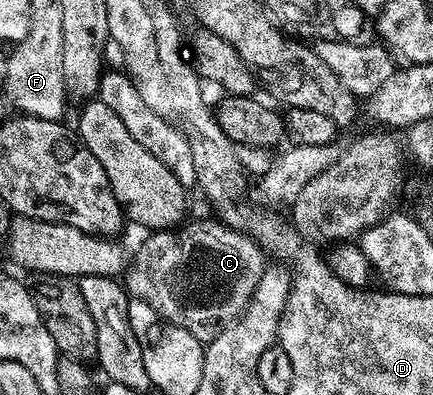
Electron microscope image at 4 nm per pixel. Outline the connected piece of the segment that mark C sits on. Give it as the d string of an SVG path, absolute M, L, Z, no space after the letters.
M218 220L195 222L192 226L186 226L178 232L169 229L146 235L148 238L140 244L135 259L132 262L130 259L126 267L125 289L131 298L145 300L145 304L149 304L149 308L158 312L165 321L185 328L185 332L206 344L234 322L250 304L253 292L265 272L265 255L252 238L231 230Z

